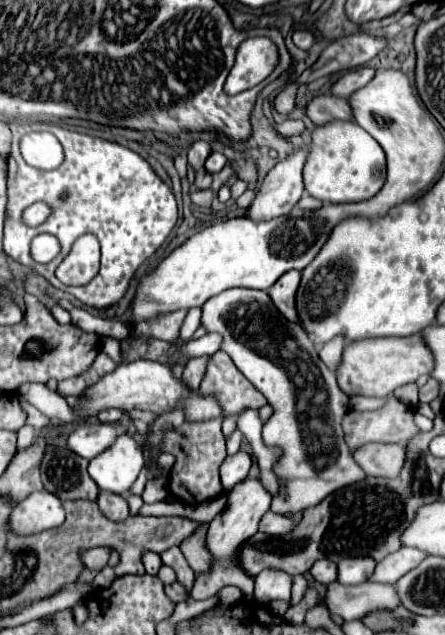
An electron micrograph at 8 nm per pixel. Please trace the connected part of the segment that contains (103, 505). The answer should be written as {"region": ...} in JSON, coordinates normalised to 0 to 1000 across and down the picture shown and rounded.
{"region":[[[225,776],[220,780],[220,798],[247,820],[279,820],[288,814],[288,792],[274,780],[256,776]]]}

